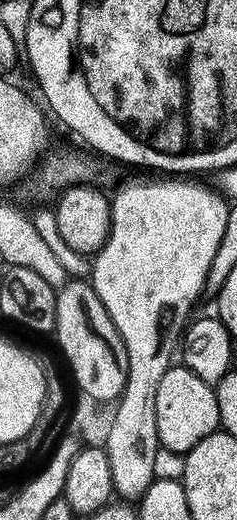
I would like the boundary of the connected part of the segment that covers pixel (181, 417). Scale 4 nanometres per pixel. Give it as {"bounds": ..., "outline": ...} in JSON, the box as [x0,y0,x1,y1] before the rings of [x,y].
{"bounds":[155,364,220,456],"outline":[[[182,364],[172,365],[165,376],[161,376],[161,384],[157,384],[155,415],[160,447],[164,451],[172,450],[178,456],[185,456],[198,442],[205,440],[205,436],[220,429],[214,389]]]}

